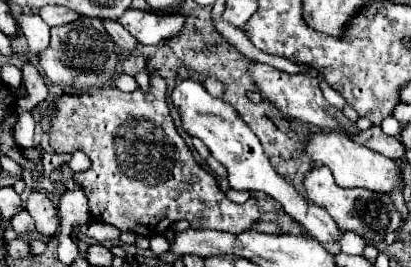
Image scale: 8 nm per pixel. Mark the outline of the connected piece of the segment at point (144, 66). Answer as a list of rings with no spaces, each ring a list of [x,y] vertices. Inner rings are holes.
[[[128,54],[127,58],[121,62],[121,68],[126,74],[135,76],[141,71],[144,71],[144,70],[148,71],[149,69],[148,64],[149,62],[142,59],[141,55],[133,56],[130,59],[130,56]]]

